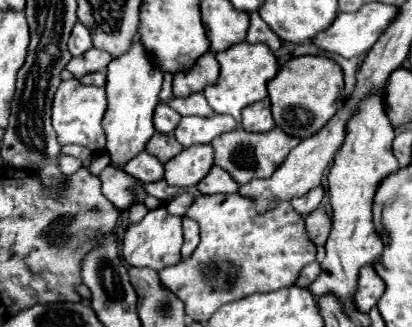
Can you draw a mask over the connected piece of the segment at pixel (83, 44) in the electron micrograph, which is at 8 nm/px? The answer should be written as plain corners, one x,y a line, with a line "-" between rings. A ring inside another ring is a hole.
80,21
74,25
72,29
72,35
70,35
70,41
68,41
68,49
74,57
86,53
88,49
92,49
92,39
90,39
90,31
80,25

